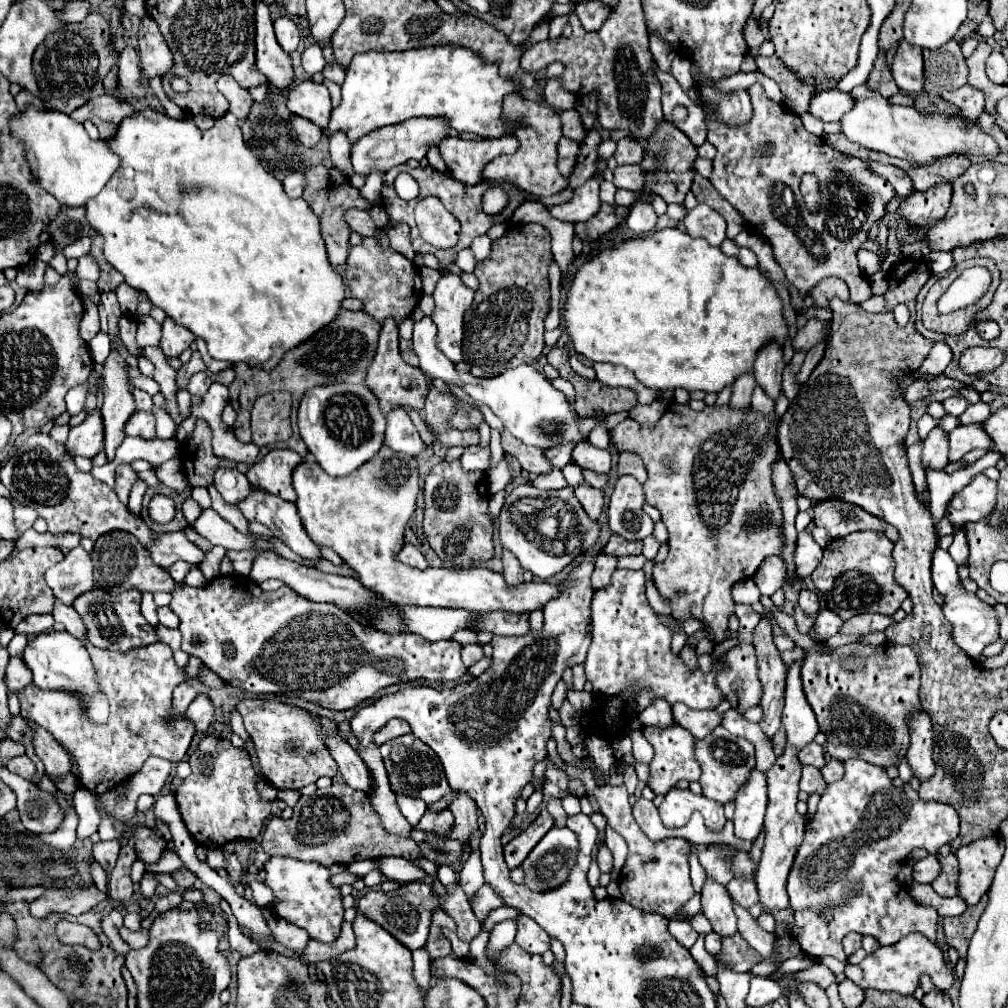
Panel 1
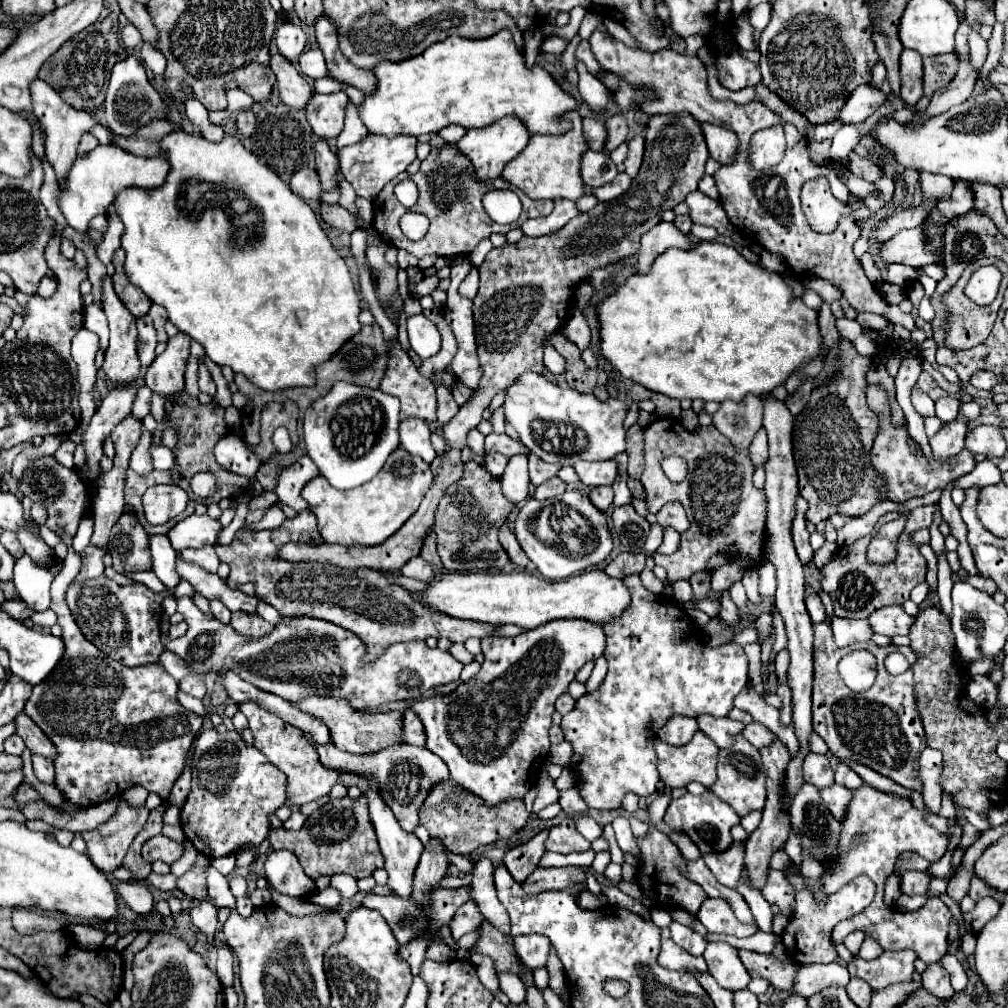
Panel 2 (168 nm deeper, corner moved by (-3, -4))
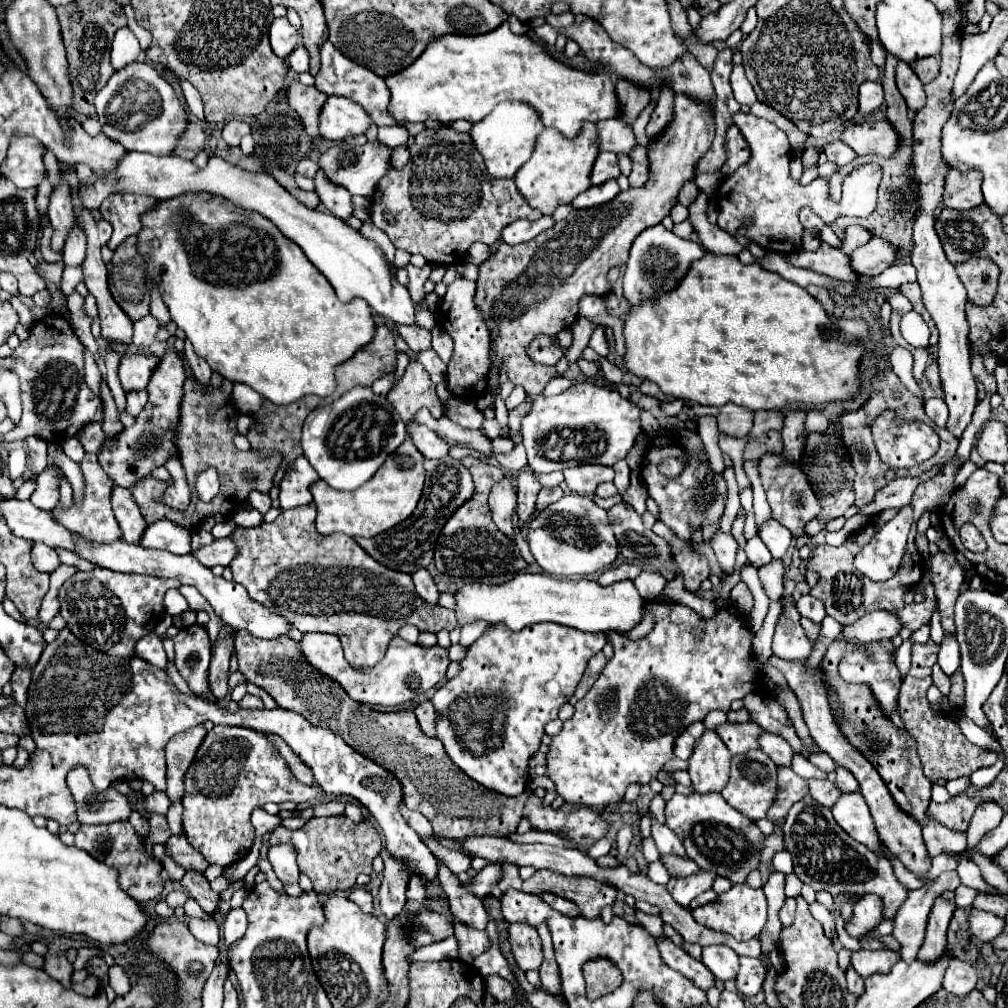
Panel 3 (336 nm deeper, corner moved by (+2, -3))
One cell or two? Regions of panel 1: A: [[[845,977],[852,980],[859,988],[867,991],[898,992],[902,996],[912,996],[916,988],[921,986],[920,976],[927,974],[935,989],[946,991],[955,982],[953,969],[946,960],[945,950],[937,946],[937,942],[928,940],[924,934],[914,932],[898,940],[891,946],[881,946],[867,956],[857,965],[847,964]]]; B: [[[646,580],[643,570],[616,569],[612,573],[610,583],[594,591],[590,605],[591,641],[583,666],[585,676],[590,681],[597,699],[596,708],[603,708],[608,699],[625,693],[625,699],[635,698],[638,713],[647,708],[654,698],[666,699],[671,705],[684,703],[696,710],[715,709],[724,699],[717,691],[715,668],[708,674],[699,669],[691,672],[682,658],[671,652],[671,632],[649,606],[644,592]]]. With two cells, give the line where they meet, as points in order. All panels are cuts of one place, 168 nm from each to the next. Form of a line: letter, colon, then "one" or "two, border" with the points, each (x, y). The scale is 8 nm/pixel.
A: one
B: one

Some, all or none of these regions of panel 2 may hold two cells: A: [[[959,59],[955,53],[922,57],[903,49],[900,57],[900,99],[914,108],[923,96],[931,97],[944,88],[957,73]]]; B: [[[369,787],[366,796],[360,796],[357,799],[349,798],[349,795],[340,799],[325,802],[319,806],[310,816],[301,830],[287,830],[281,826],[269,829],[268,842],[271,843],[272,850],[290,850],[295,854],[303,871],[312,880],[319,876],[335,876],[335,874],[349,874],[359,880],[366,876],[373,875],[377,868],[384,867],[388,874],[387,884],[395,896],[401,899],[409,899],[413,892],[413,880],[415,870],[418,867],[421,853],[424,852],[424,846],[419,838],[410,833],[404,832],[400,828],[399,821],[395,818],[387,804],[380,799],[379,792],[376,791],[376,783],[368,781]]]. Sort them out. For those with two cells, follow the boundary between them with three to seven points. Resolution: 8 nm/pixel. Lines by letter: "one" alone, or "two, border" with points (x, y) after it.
A: two, border (922, 57), (922, 89), (924, 95)
B: two, border (366, 796), (369, 819), (374, 828), (384, 866)

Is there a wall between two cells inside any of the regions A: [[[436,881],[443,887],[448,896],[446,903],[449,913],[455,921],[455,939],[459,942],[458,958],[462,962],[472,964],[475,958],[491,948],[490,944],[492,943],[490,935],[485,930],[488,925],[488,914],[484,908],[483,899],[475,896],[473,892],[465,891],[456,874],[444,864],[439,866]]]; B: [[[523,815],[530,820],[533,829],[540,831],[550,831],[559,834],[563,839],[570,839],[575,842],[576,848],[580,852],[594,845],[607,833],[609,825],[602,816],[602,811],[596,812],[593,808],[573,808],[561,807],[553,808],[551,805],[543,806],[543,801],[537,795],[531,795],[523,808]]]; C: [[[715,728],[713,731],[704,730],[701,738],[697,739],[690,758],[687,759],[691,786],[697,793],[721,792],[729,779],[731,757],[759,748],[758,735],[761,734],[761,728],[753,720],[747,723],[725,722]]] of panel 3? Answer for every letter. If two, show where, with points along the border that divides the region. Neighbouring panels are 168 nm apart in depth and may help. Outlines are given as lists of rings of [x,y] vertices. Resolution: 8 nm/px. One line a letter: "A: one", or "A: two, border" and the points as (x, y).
A: two, border (454, 918), (458, 918), (466, 926), (484, 930)
B: one
C: two, border (713, 731), (723, 743), (732, 755)

